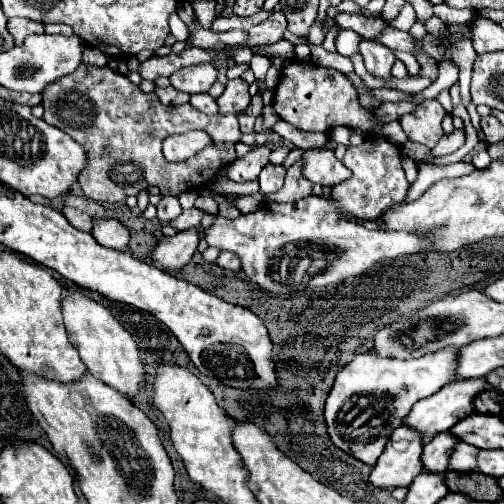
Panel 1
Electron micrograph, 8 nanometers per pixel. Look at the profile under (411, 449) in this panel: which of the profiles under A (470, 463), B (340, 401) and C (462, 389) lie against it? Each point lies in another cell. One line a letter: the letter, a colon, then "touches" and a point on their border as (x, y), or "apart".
A: apart
B: touches (386, 443)
C: touches (415, 430)

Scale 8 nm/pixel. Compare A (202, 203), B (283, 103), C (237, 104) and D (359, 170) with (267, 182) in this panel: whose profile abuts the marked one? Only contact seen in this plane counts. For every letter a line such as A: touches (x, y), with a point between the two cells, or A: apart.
A: apart
B: apart
C: apart
D: apart

